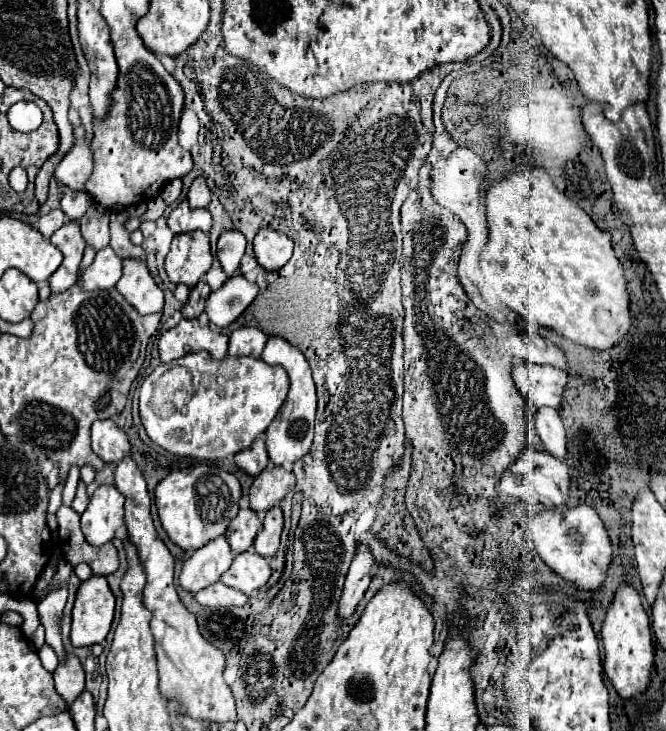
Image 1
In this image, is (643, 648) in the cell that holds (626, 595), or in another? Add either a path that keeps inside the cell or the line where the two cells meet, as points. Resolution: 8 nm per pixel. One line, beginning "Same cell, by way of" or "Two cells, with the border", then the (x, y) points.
Same cell, by way of (631, 618), (640, 646)

